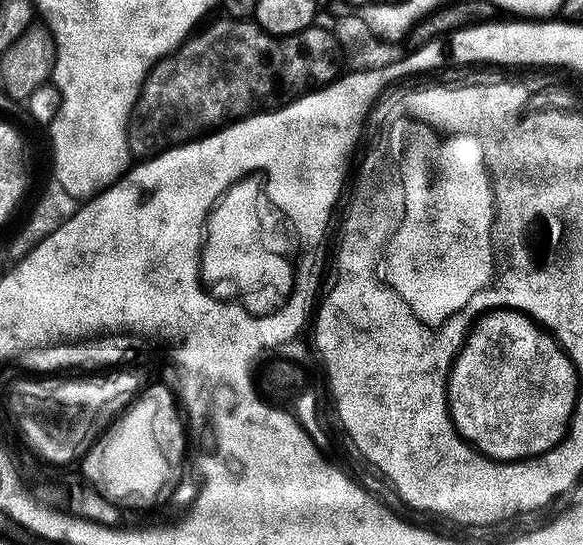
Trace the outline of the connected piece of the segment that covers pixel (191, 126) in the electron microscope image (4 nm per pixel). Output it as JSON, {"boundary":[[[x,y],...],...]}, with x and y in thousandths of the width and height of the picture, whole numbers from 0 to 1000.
{"boundary":[[[381,31],[370,42],[362,42],[350,53],[343,64],[333,62],[328,70],[309,79],[304,92],[295,94],[292,101],[274,108],[264,123],[252,147],[245,152],[245,165],[238,169],[238,183],[232,189],[232,202],[225,207],[225,220],[218,224],[218,264],[225,275],[226,286],[233,294],[244,295],[259,292],[276,279],[290,275],[293,270],[309,270],[312,262],[326,262],[328,257],[343,253],[374,235],[388,233],[391,226],[401,226],[405,218],[422,218],[427,211],[443,211],[455,204],[468,204],[475,196],[489,196],[516,174],[525,174],[528,167],[537,167],[551,160],[559,160],[573,145],[580,145],[585,136],[581,125],[581,105],[585,92],[581,79],[566,55],[561,57],[549,46],[525,50],[520,57],[511,57],[501,64],[463,64],[458,57],[449,57],[443,42],[422,35],[400,35]]]}

